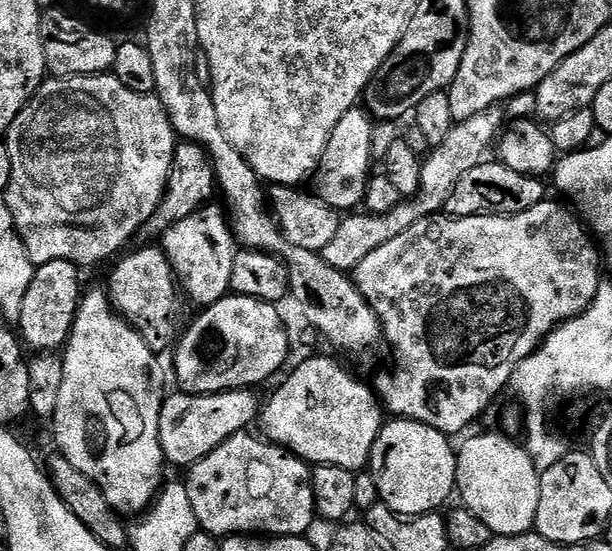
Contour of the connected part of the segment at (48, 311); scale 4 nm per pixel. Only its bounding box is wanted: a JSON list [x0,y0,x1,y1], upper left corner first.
[18,259,82,353]

